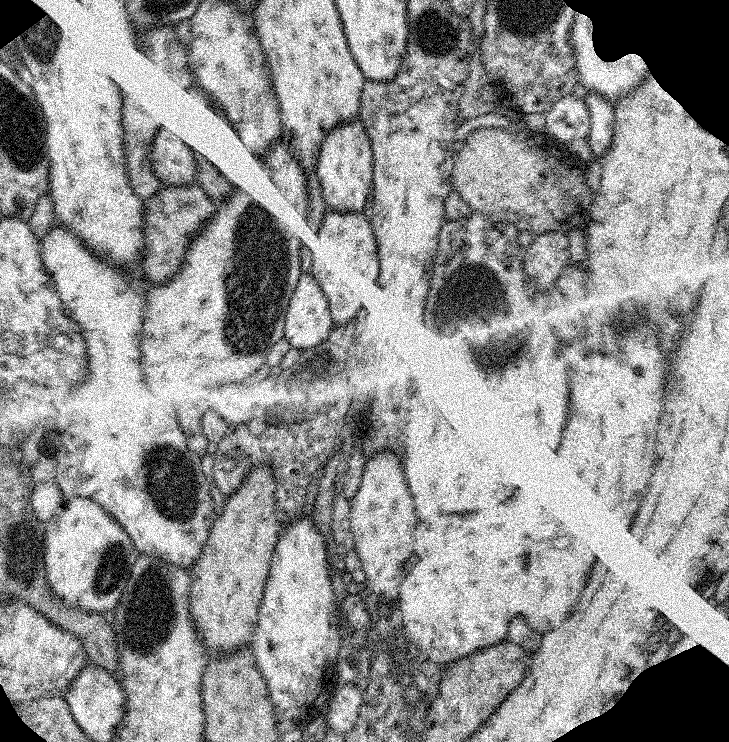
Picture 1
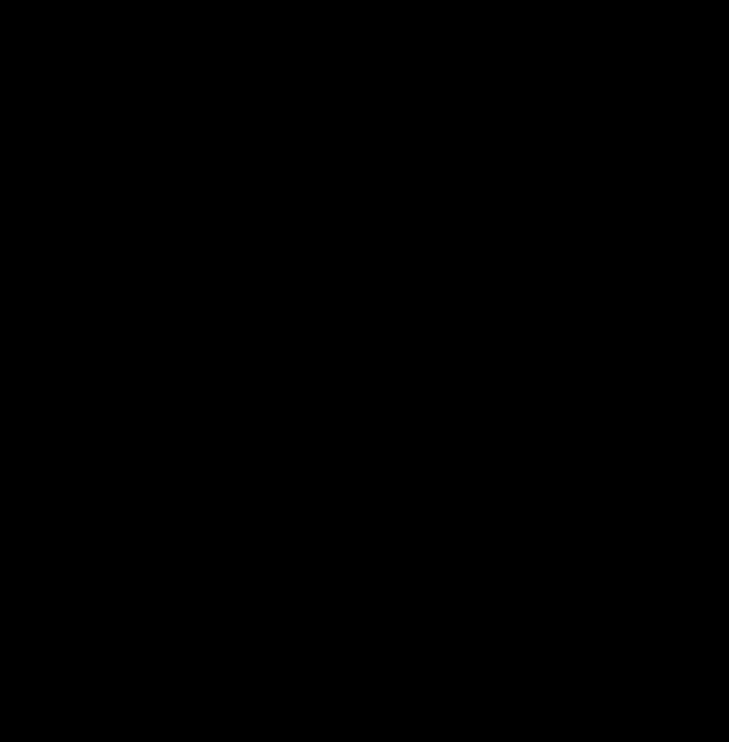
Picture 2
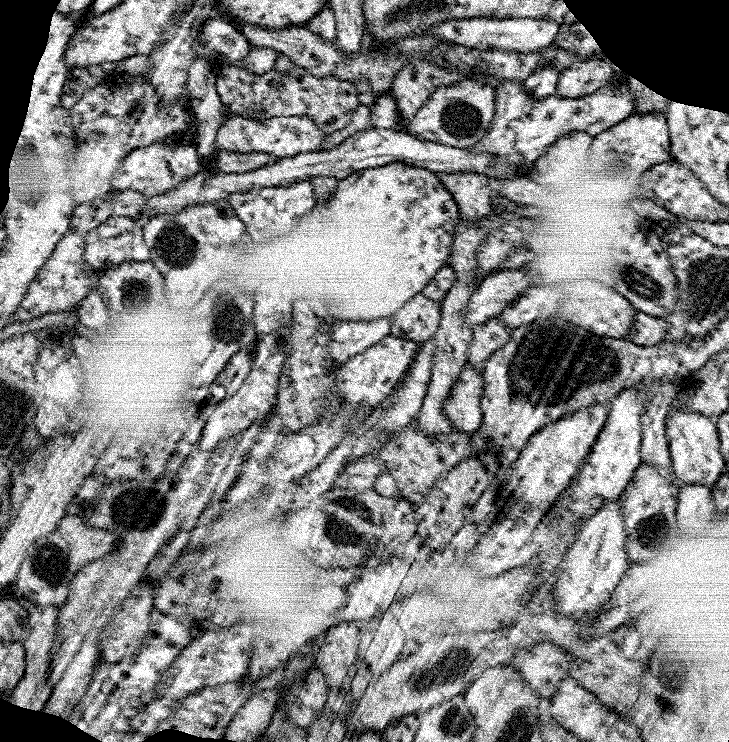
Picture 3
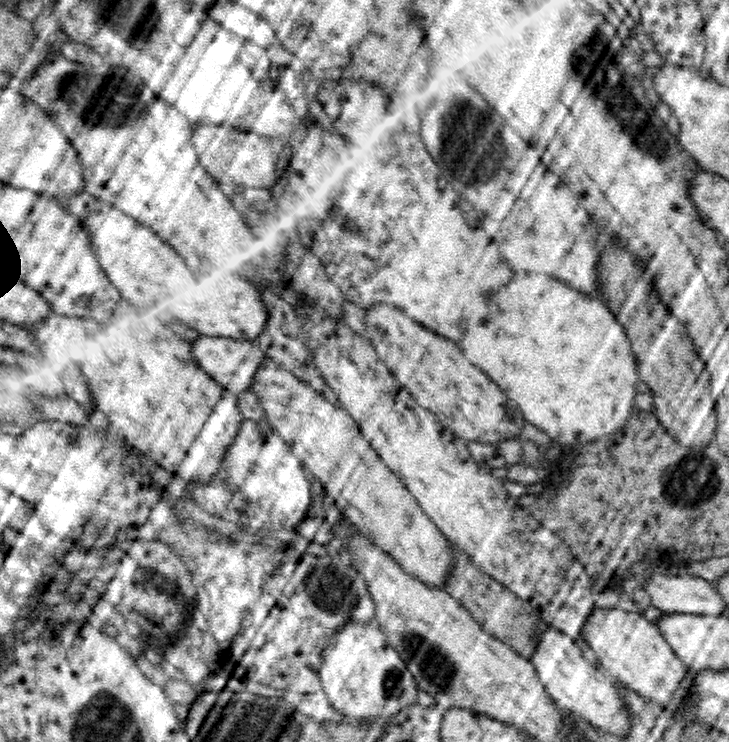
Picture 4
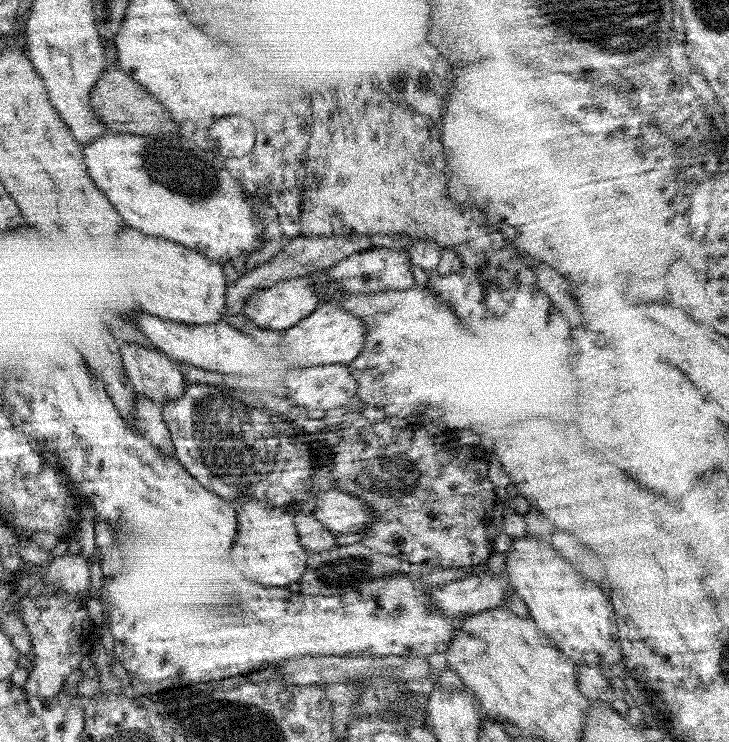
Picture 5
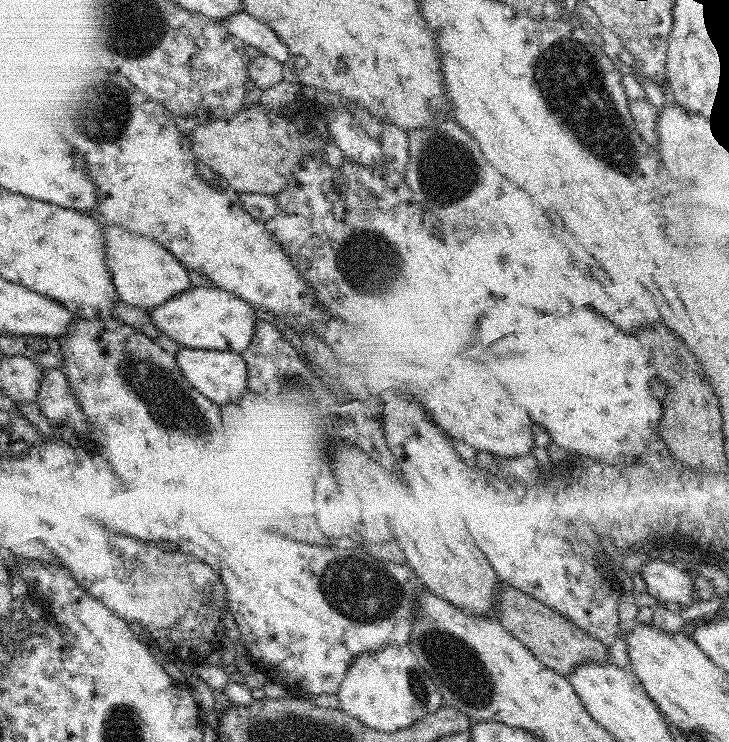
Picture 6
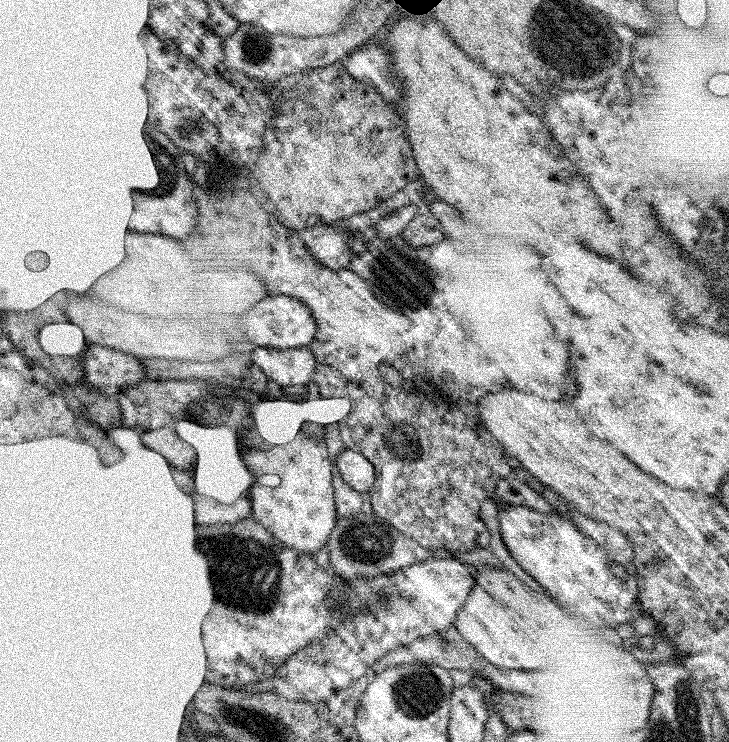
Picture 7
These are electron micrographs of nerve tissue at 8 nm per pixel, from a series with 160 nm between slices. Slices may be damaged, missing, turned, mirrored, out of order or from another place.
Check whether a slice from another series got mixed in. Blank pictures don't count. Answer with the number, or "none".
3

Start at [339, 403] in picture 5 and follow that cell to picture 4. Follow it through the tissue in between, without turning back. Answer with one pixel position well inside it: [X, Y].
[234, 364]

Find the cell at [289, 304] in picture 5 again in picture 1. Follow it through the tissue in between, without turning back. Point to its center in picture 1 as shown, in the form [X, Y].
[346, 168]

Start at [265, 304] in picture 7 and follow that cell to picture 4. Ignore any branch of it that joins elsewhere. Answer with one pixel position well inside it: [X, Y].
[216, 304]

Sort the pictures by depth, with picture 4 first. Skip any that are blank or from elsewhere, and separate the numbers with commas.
4, 6, 1, 7, 5

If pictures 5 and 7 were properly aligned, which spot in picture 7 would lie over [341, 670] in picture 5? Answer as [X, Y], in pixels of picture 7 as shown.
[369, 660]

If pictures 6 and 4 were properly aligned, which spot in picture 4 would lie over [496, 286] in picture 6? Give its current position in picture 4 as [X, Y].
[533, 272]

